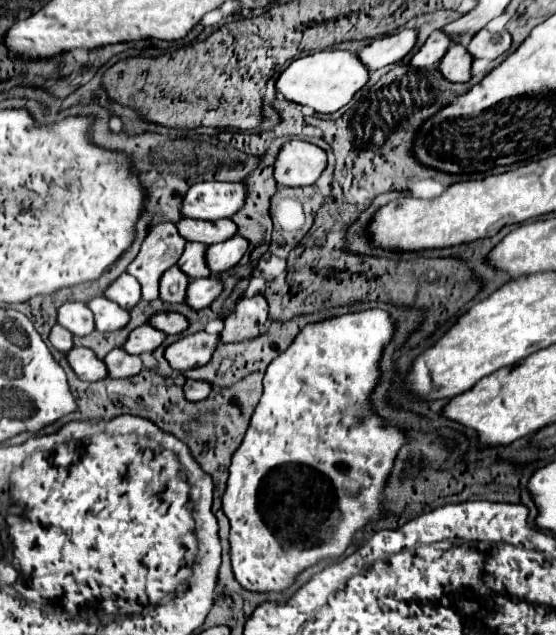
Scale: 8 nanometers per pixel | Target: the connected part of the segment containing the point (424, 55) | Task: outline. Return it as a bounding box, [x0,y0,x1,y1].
[411,30,453,68]

